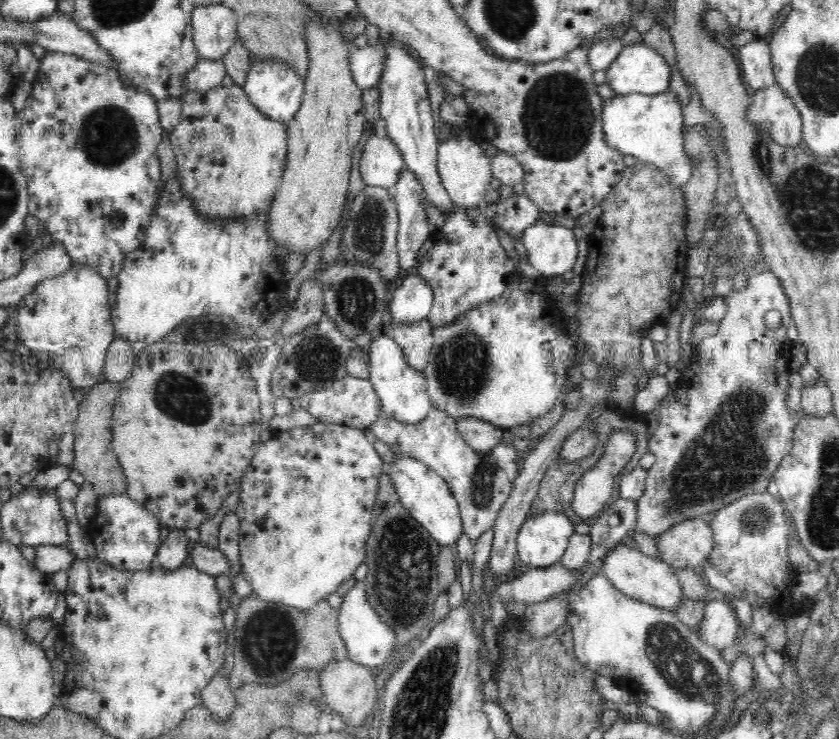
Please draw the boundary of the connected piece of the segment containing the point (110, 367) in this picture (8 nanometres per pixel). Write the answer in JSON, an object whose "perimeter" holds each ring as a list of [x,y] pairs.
{"perimeter":[[[115,335],[105,354],[103,373],[106,381],[121,383],[126,380],[135,366],[137,357],[132,352],[128,339]]]}

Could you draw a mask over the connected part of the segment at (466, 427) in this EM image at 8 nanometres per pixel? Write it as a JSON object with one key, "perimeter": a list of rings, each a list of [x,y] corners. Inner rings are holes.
{"perimeter":[[[464,417],[456,419],[456,428],[460,436],[474,449],[485,453],[502,443],[504,429],[484,419]]]}

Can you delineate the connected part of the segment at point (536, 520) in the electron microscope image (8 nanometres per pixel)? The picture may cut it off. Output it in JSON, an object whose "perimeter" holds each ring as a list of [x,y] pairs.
{"perimeter":[[[544,512],[530,516],[516,540],[520,568],[550,567],[566,553],[574,525],[563,513]]]}

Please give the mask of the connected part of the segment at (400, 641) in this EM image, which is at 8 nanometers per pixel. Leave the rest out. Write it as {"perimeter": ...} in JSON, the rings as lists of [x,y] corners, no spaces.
{"perimeter":[[[384,472],[378,476],[378,480],[379,490],[374,509],[372,510],[374,516],[372,535],[366,542],[367,556],[365,557],[365,564],[369,569],[365,578],[366,599],[372,605],[372,609],[378,613],[384,625],[392,628],[393,633],[396,634],[397,640],[396,646],[394,646],[394,650],[396,650],[407,643],[412,643],[412,640],[416,641],[421,638],[432,625],[434,602],[445,591],[440,586],[436,572],[436,558],[441,544],[431,539],[426,529],[406,513],[406,509],[402,507],[400,499],[396,495],[396,489],[394,489],[391,477]]]}

